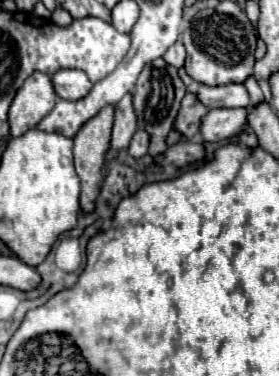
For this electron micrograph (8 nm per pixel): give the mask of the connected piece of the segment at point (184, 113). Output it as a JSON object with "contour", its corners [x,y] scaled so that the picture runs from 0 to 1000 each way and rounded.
{"contour":[[[674,242],[659,253],[659,269],[652,269],[652,285],[645,285],[645,301],[638,301],[624,332],[667,370],[688,375],[717,354],[717,322],[738,301],[746,301],[746,285],[710,269],[703,247]]]}

